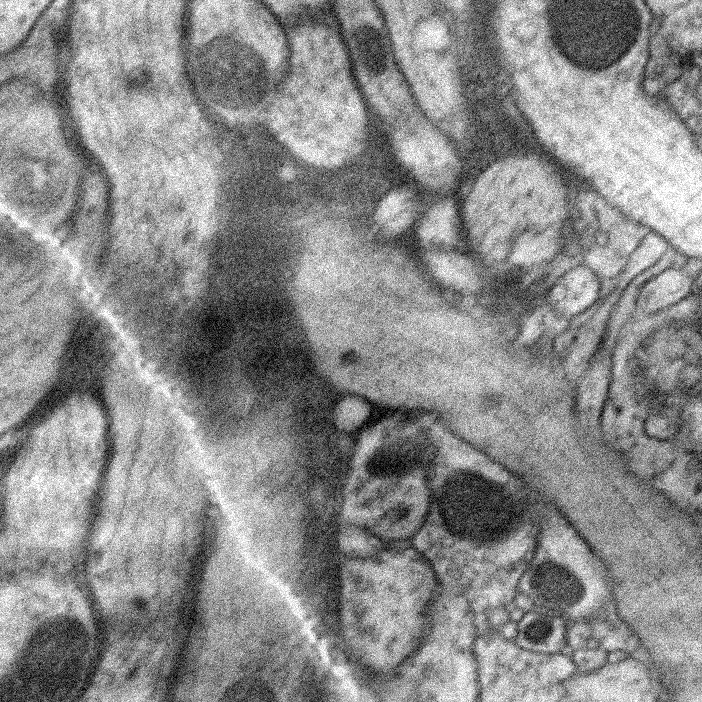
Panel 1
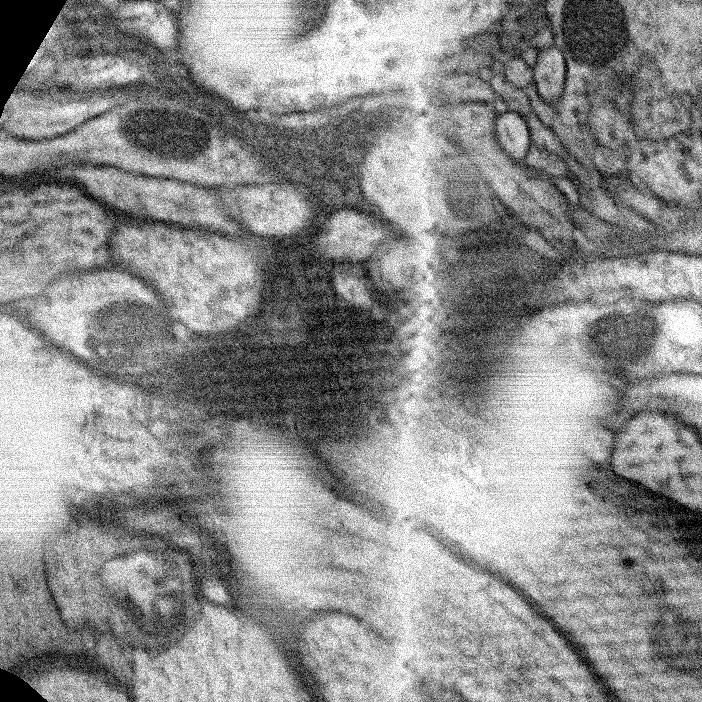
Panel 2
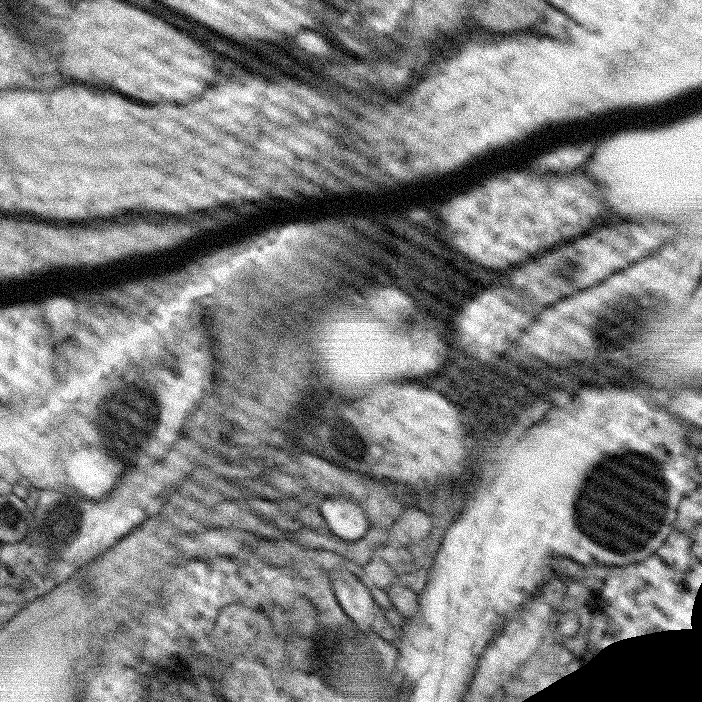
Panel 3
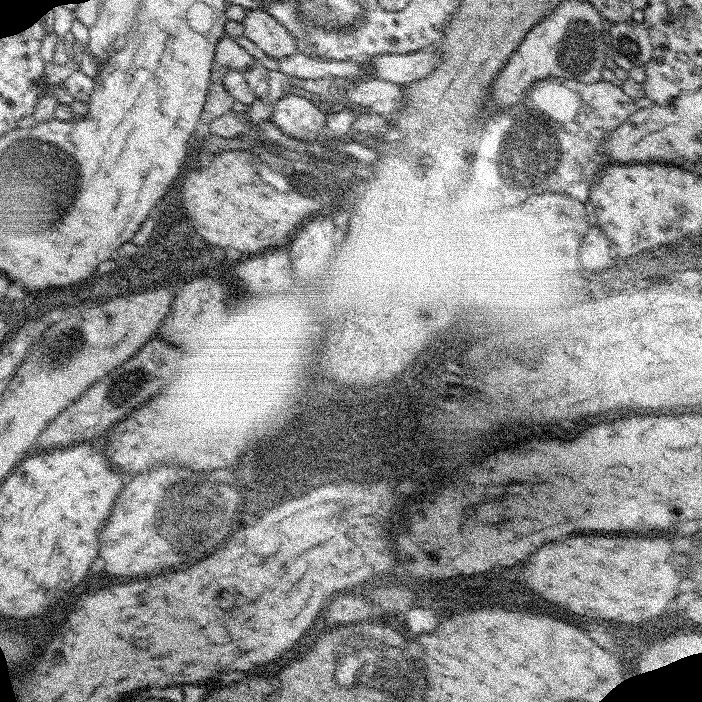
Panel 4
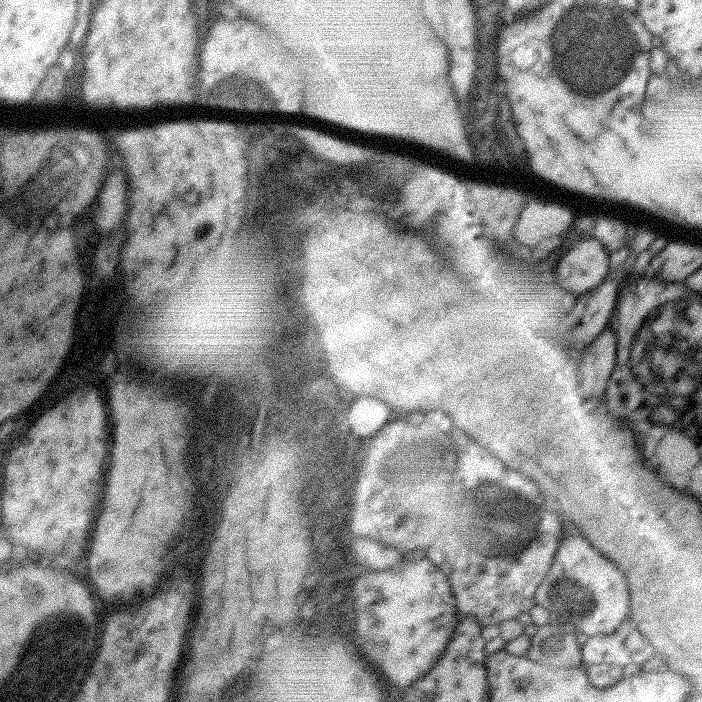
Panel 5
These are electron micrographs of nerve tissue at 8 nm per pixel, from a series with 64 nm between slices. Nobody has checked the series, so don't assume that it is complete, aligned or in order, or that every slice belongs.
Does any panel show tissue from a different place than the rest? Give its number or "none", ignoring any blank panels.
none

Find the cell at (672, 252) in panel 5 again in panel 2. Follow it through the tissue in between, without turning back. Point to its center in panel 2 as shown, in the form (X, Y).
(550, 75)

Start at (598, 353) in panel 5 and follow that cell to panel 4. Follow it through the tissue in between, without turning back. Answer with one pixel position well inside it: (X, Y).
(403, 68)

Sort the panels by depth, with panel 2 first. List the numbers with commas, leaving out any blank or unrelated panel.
2, 3, 4, 1, 5

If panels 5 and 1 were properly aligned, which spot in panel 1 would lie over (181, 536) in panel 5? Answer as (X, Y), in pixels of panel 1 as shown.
(182, 546)

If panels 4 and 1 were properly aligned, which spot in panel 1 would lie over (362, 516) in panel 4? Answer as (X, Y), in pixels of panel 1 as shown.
(174, 233)

